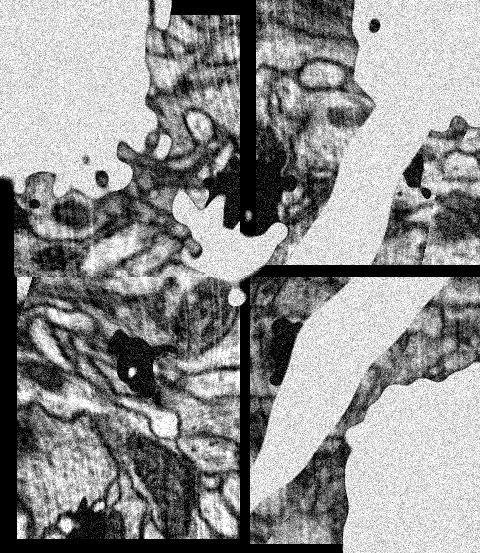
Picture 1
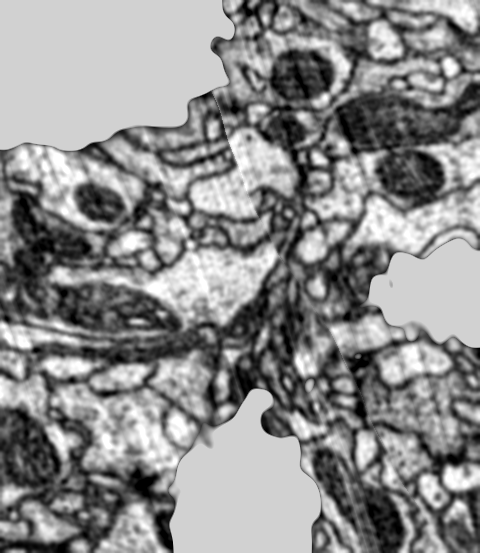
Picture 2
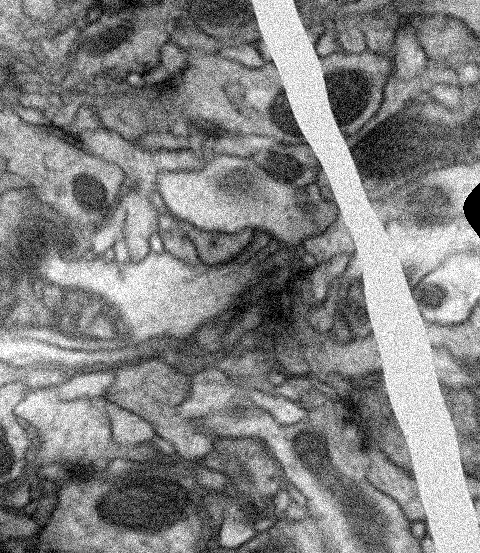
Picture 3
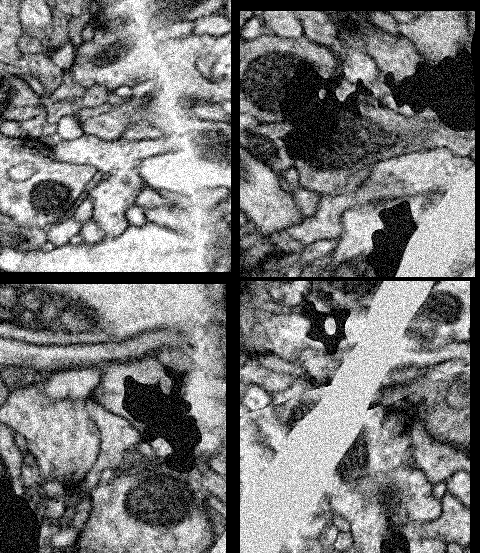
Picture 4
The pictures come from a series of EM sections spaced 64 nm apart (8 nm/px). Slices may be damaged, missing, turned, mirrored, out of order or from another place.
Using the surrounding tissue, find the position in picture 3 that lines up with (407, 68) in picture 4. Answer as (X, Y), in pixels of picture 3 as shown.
(454, 49)

